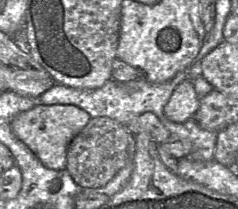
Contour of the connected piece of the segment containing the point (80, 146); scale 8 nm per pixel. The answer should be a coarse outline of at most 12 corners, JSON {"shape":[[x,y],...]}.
{"shape":[[91,118],[72,139],[66,170],[105,186],[128,162],[126,124]]}

